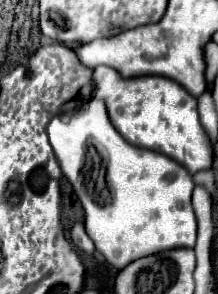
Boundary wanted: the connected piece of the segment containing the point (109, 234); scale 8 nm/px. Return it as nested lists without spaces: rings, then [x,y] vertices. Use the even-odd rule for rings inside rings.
[[[88,101],[78,109],[62,111],[54,115],[46,127],[50,145],[60,163],[64,177],[74,187],[76,197],[80,199],[86,213],[86,233],[94,241],[96,249],[106,257],[106,261],[120,269],[140,255],[152,255],[152,251],[166,251],[172,247],[192,247],[196,241],[196,219],[192,211],[192,175],[174,159],[154,153],[150,149],[134,147],[120,137],[112,127],[106,113],[102,113],[100,101]]]

